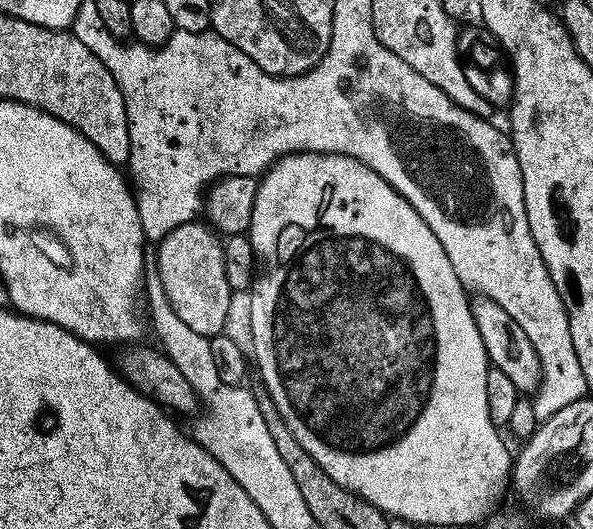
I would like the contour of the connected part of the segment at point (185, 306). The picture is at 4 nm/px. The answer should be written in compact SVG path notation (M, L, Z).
M193 220L178 224L155 250L154 269L160 273L160 283L174 312L202 336L211 338L224 333L232 289L226 280L226 264L222 264L224 243L221 235L207 221Z

